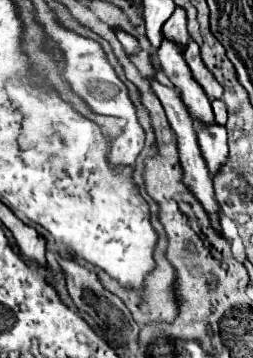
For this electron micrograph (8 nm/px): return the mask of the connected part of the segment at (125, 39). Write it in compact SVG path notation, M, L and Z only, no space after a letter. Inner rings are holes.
M114 28L114 34L116 34L116 38L120 40L120 44L124 46L126 54L130 54L130 56L138 54L138 50L140 50L140 42L138 42L138 38L136 38L136 36L132 36L132 34L124 32L122 28Z

